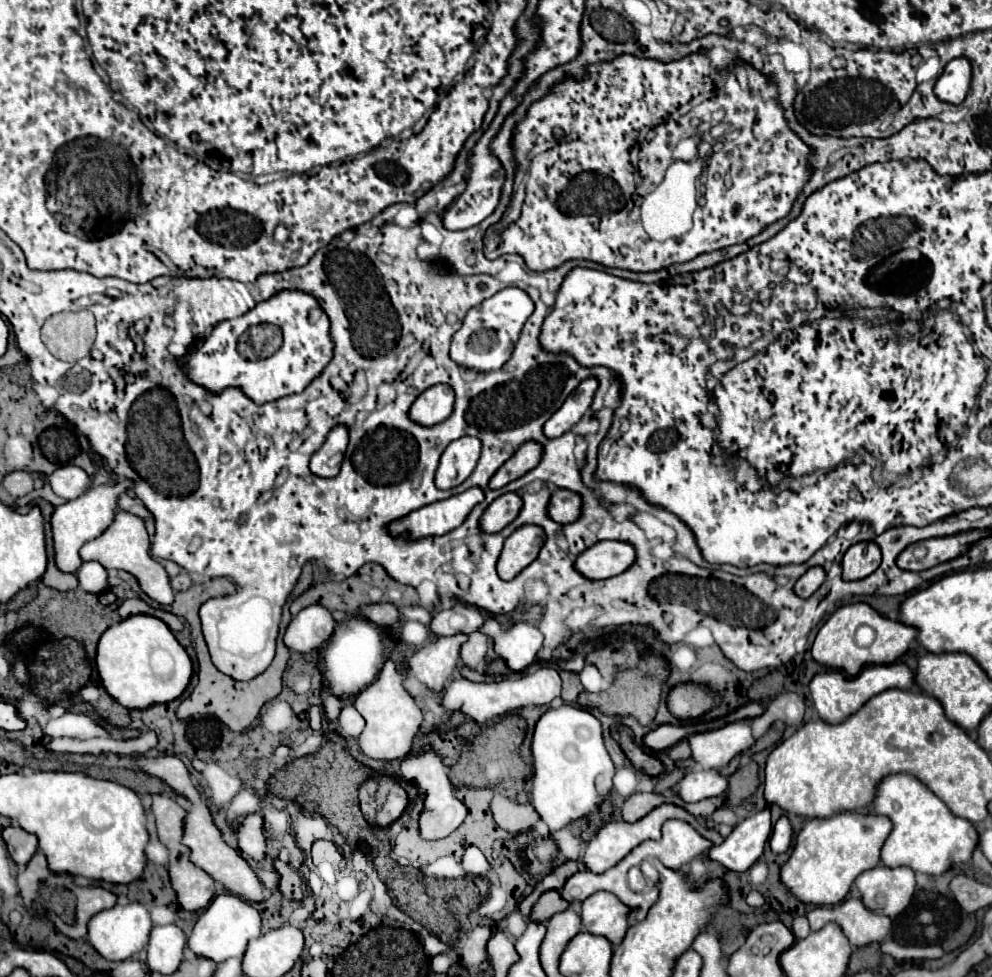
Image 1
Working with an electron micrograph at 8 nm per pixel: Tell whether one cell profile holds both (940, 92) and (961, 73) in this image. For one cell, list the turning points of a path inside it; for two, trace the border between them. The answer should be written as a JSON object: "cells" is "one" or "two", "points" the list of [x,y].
{"cells":"one","points":[[950,82]]}

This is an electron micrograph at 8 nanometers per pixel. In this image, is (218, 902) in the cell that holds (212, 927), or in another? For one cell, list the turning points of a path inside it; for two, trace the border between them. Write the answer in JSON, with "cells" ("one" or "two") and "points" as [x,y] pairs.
{"cells":"one","points":[[218,915]]}

